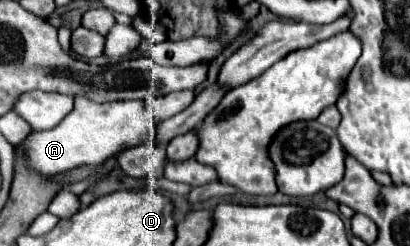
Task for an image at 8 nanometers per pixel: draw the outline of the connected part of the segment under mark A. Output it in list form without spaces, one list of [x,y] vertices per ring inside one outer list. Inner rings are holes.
[[[76,98],[74,110],[52,130],[32,132],[22,144],[26,144],[26,154],[30,164],[40,174],[60,174],[80,166],[100,166],[106,158],[124,152],[136,144],[150,144],[156,132],[158,120],[148,114],[144,100],[122,100],[96,104],[86,98]]]

